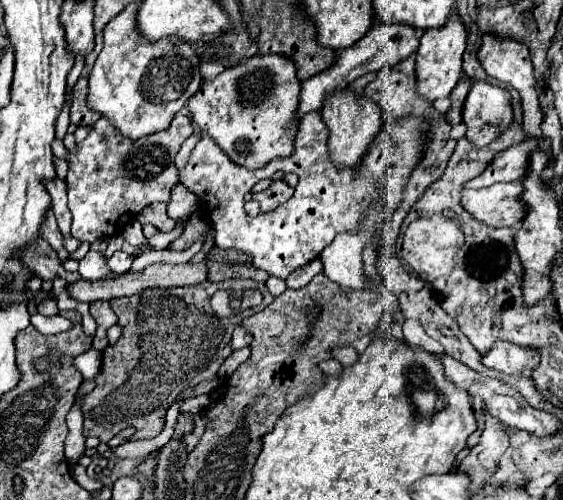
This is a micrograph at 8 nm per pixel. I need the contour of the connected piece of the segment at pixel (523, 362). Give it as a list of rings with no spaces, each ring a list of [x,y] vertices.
[[[495,342],[491,350],[481,356],[481,362],[505,374],[531,374],[539,366],[541,354],[513,342]]]

